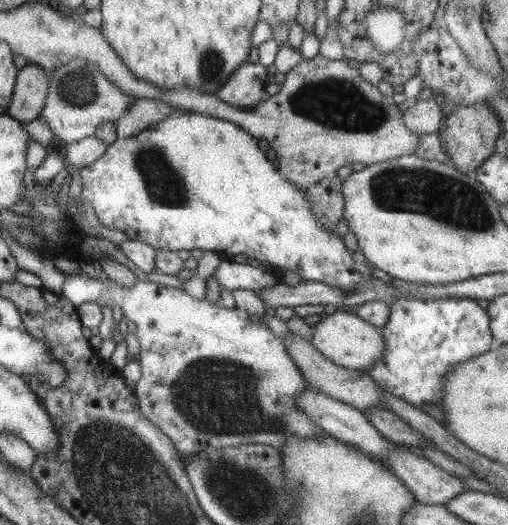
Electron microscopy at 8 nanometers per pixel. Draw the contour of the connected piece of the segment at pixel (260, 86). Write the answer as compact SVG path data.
M245 61L236 66L214 96L227 105L248 110L267 97L264 89L268 80L270 76L265 66Z

